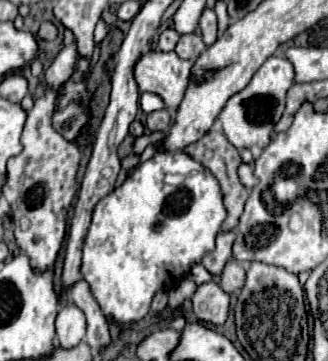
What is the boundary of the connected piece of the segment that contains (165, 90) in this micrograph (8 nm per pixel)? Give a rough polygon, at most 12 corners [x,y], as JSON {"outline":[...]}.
{"outline":[[150,50],[134,64],[140,92],[178,108],[192,62]]}

